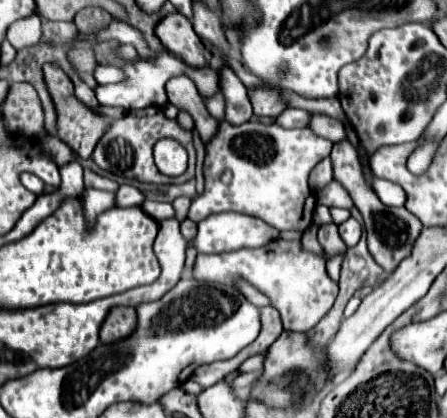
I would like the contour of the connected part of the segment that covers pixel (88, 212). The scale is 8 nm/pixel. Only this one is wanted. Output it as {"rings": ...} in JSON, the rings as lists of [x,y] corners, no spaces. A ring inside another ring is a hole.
{"rings":[[[85,189],[81,195],[81,203],[83,203],[83,217],[87,227],[91,229],[95,225],[95,219],[99,217],[99,213],[107,211],[113,207],[115,203],[115,195],[109,191],[99,191],[99,189]]]}

